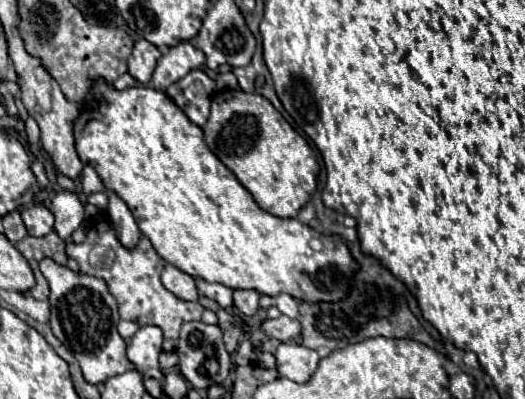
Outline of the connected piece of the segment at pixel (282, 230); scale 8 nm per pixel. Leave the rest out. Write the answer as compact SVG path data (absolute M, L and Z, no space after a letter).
M95 79L91 83L91 99L87 101L79 113L79 117L75 119L73 123L73 137L75 137L75 149L77 149L77 155L79 159L85 163L85 165L91 165L107 191L113 191L117 197L121 197L127 207L131 209L141 233L151 241L151 245L155 247L157 255L161 259L165 259L167 263L175 265L177 269L185 271L187 275L191 277L203 277L205 281L215 281L215 283L223 283L231 289L255 289L259 295L277 295L277 293L289 293L291 297L297 297L297 299L303 299L303 301L309 301L309 303L315 303L315 301L341 301L343 297L347 297L349 293L349 281L353 277L353 273L357 271L357 263L355 259L351 257L347 245L339 239L339 237L325 237L323 233L317 233L313 231L311 227L299 223L297 219L281 219L281 217L275 217L267 211L263 211L253 195L237 181L237 177L207 149L205 141L203 141L203 131L201 127L197 127L195 123L189 121L189 117L169 99L169 95L165 91L159 91L159 89L153 89L153 87L129 87L129 89L115 89L113 85L109 85L105 79Z

